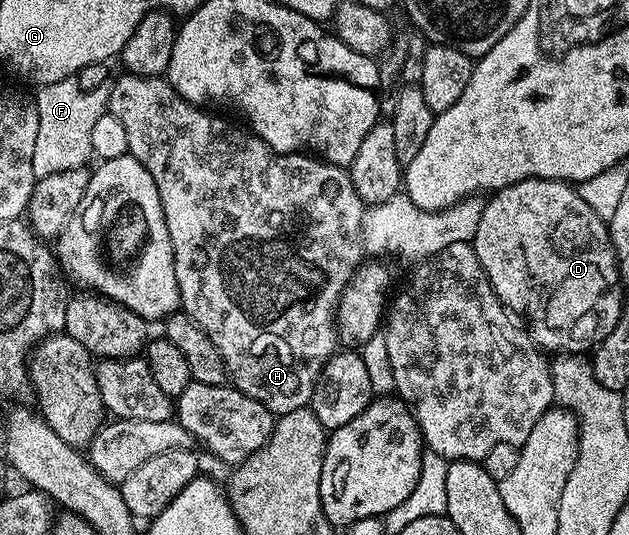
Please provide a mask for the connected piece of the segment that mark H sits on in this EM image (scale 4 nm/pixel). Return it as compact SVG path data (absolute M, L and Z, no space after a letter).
M120 74L115 80L116 77L110 84L107 115L122 122L126 129L129 153L135 160L142 162L146 170L150 170L150 178L154 178L154 186L158 186L158 198L162 214L166 218L166 230L170 234L170 246L174 254L174 274L178 278L182 311L208 335L210 342L214 342L218 354L222 354L226 362L231 383L242 394L262 402L262 406L269 408L277 417L290 414L290 410L305 407L312 399L312 391L316 388L320 371L332 357L332 353L337 351L336 307L340 304L340 295L344 288L352 281L352 275L362 263L360 227L366 206L362 198L358 198L358 190L354 190L349 169L340 168L311 154L276 152L247 127L239 128L238 125L227 124L216 116L208 117L203 107L182 98L182 94L178 94L178 90L174 90L174 86L164 76Z

